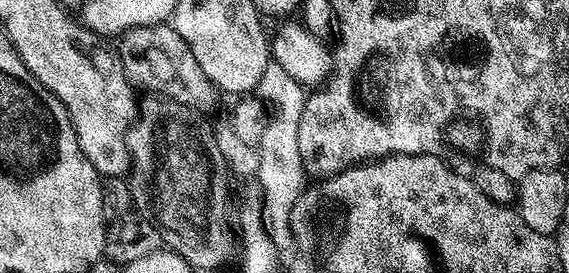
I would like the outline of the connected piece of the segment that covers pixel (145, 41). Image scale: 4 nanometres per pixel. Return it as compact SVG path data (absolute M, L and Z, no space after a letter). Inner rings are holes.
M167 22L158 23L155 27L132 27L119 36L118 43L122 69L133 88L145 87L148 93L172 99L201 113L209 113L219 105L221 92L212 84L210 77L202 73L202 65L194 61L194 53L190 53L186 41L182 41Z

